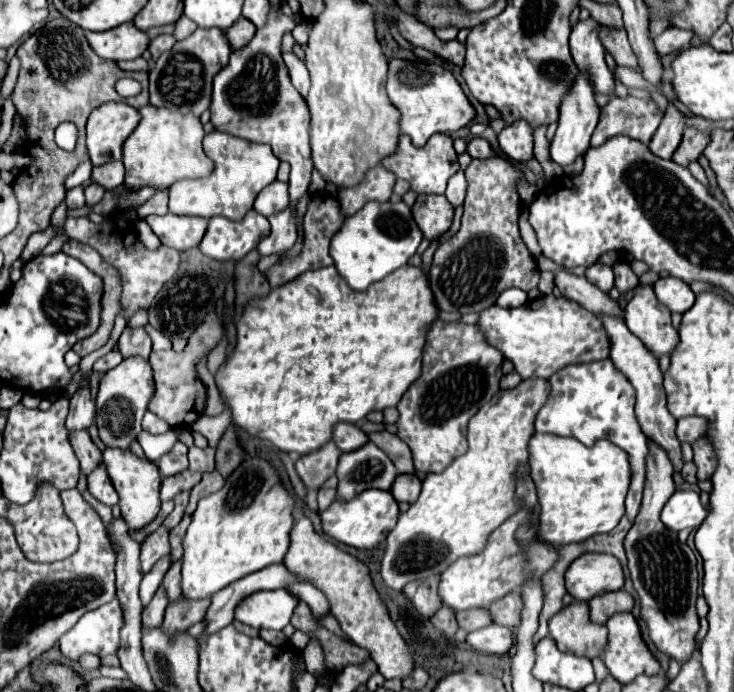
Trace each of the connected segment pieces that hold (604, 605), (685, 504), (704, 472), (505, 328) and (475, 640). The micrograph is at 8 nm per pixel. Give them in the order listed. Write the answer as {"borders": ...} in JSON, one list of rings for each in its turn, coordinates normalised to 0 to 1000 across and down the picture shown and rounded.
{"borders":[[[[851,853],[824,855],[824,858],[802,867],[802,879],[805,879],[805,890],[802,890],[805,899],[824,902],[824,896],[841,884],[860,884],[862,864]]],[[[920,711],[901,740],[901,754],[925,769],[931,763],[947,763],[960,751],[963,734],[955,728],[950,711]]],[[[958,630],[950,639],[944,639],[941,645],[944,645],[944,653],[947,653],[944,668],[950,673],[950,694],[966,694],[971,688],[974,671],[977,671],[966,636],[960,636],[960,630]]],[[[734,428],[707,445],[683,445],[674,439],[653,451],[650,468],[655,471],[661,491],[702,526],[702,535],[713,549],[726,543],[748,546],[772,526],[830,517],[832,497],[822,468],[808,451],[772,431]]],[[[666,902],[655,910],[642,913],[634,922],[634,931],[650,942],[658,945],[691,945],[693,936],[699,934],[699,922],[696,922],[696,910],[680,902]]]]}

